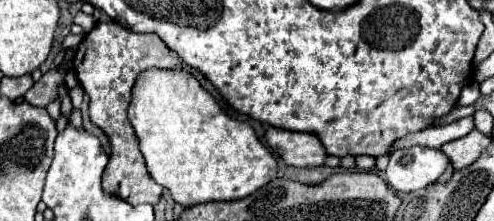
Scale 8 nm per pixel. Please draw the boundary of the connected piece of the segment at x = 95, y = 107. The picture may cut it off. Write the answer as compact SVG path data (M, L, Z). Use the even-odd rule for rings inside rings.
M115 21L109 23L97 23L91 33L85 35L81 45L75 49L73 55L73 69L75 75L89 95L89 115L91 123L97 125L111 143L111 155L109 163L103 171L103 191L109 195L117 195L119 199L139 205L139 203L149 203L157 205L163 187L157 185L149 175L145 167L145 159L139 151L137 137L133 133L133 127L127 119L127 107L131 101L131 89L137 81L137 77L151 69L151 67L161 67L161 69L177 69L183 67L181 59L161 41L159 35L155 33L133 33L125 27L121 27Z

